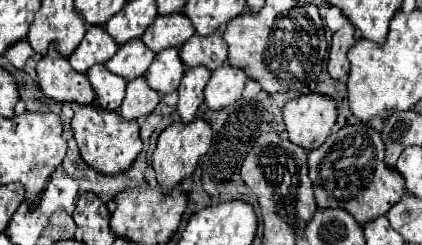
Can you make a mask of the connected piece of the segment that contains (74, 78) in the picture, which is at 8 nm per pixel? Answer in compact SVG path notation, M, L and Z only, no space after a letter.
M51 47L37 63L37 77L41 91L55 101L93 103L95 93L85 73L75 71L69 59Z

